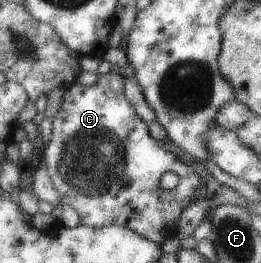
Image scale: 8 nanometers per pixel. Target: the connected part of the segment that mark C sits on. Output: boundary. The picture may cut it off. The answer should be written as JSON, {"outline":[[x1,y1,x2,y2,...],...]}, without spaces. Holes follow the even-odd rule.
{"outline":[[118,68,98,75,94,85,82,85,76,81,66,89,60,110,52,118,50,142,38,152,44,154,53,186,61,197,60,204,72,207,78,213,80,223,97,228,107,225,127,227,160,245,176,234,176,222,190,201,205,197,205,181,186,162,166,150,160,140,150,135,146,123,124,96,125,78],[167,171,180,177,178,185,171,190,159,187,160,177]]}

